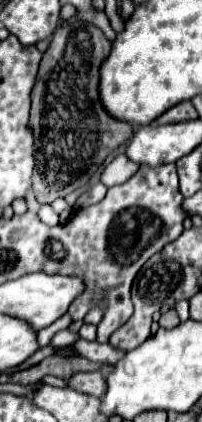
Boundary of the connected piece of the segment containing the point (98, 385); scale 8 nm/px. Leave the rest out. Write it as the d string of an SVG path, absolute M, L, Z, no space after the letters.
M74 373L72 377L66 379L68 389L92 395L92 397L102 397L104 395L104 375L102 373Z

